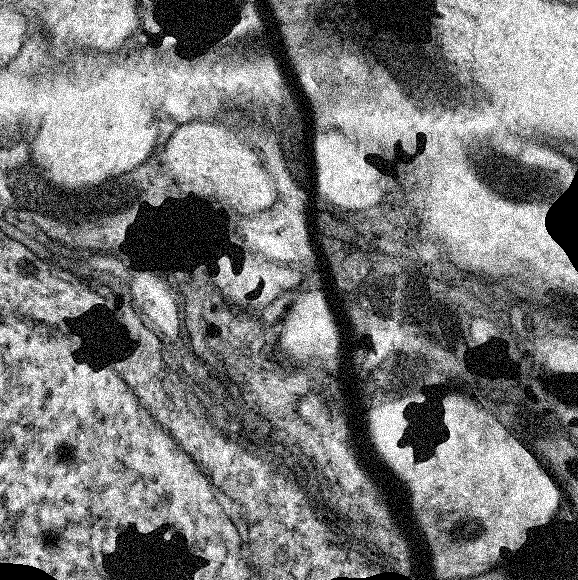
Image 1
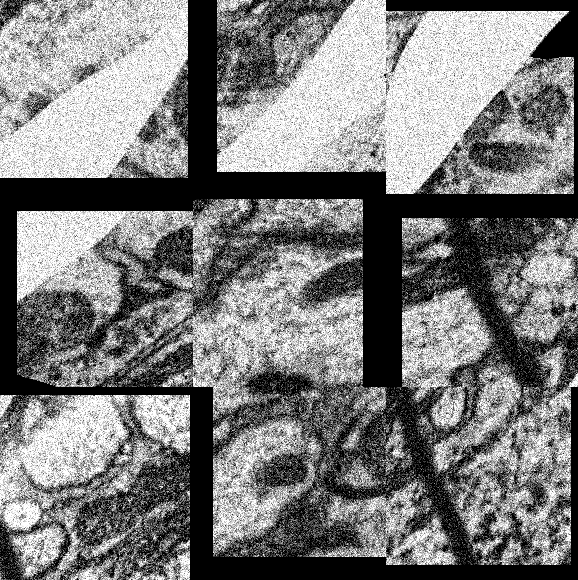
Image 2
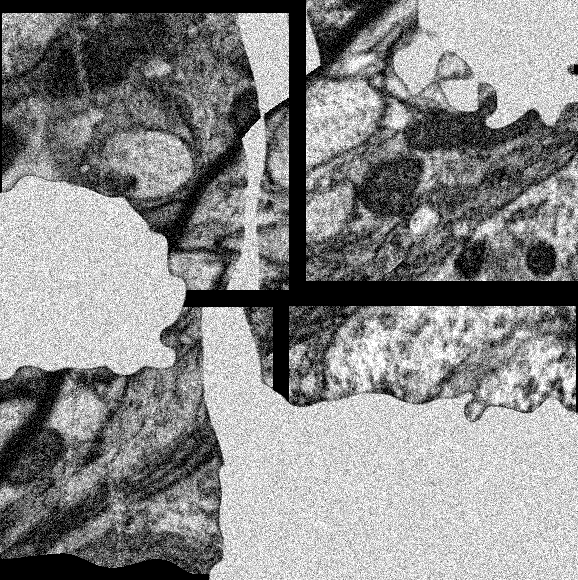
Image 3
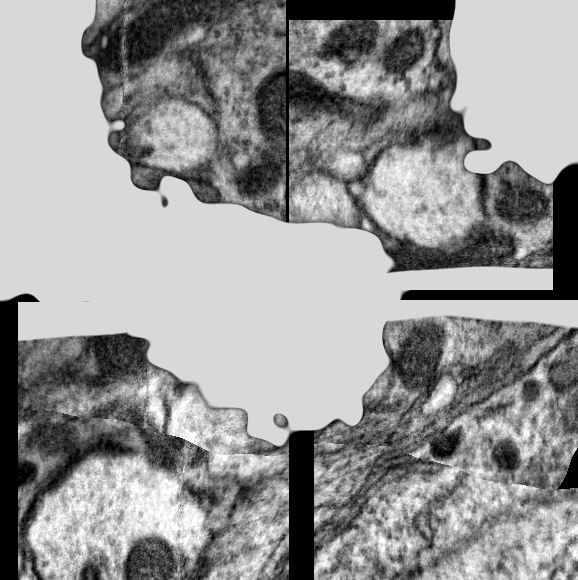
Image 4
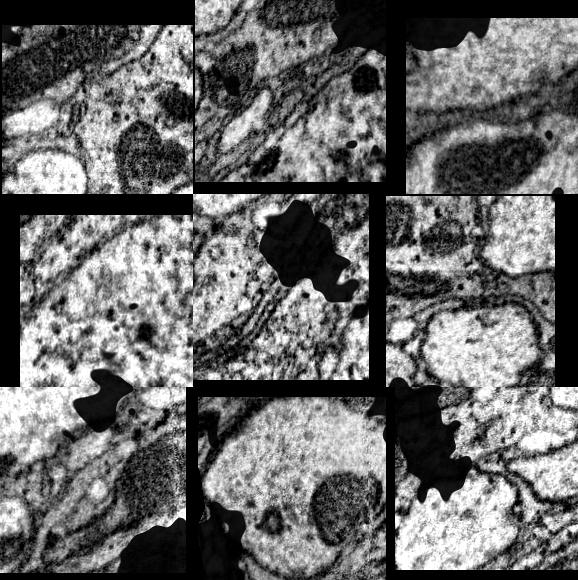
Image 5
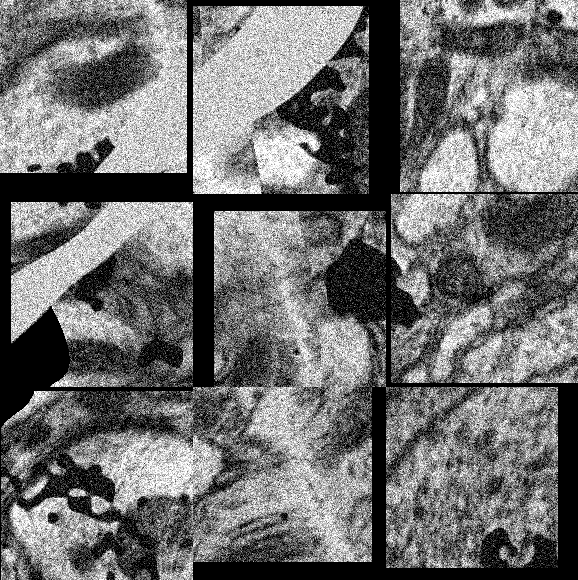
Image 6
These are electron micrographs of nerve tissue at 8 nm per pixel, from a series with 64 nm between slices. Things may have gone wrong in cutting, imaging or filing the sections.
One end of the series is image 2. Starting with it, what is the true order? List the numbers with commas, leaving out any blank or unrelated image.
2, 6, 1, 5, 4, 3

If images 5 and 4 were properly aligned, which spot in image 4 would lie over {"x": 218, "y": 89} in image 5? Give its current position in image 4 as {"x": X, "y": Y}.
{"x": 409, "y": 377}

